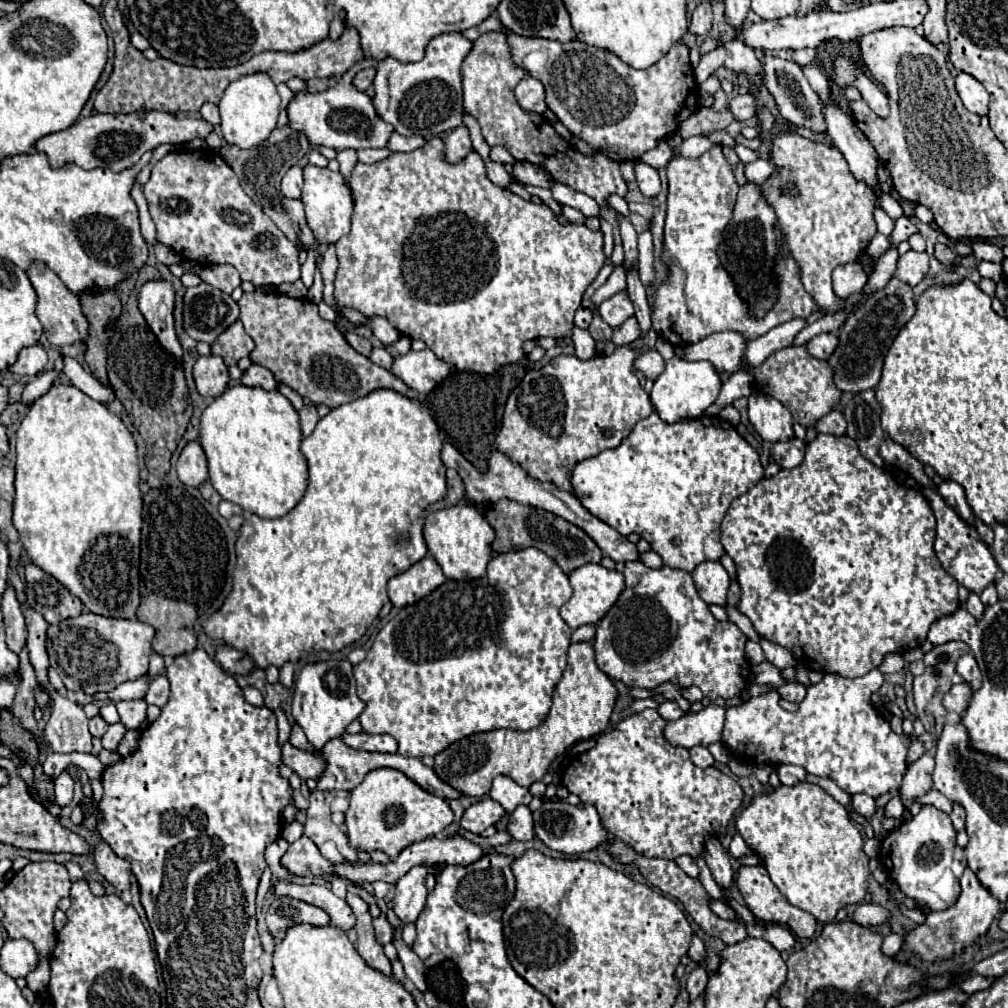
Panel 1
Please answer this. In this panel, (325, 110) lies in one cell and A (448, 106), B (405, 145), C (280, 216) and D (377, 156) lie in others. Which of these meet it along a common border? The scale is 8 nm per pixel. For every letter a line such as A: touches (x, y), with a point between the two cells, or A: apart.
A: touches (381, 115)
B: touches (389, 138)
C: touches (300, 131)
D: touches (372, 148)

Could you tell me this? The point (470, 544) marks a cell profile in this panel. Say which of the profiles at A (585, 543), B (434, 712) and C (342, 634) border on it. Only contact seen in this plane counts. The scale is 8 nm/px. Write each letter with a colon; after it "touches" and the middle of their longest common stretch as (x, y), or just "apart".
A: touches (493, 529)
B: touches (472, 579)
C: touches (423, 534)

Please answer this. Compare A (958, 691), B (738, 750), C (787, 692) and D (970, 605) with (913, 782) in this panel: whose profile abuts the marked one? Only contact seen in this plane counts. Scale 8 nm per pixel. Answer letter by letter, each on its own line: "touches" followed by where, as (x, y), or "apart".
A: apart
B: touches (903, 777)
C: apart
D: apart

